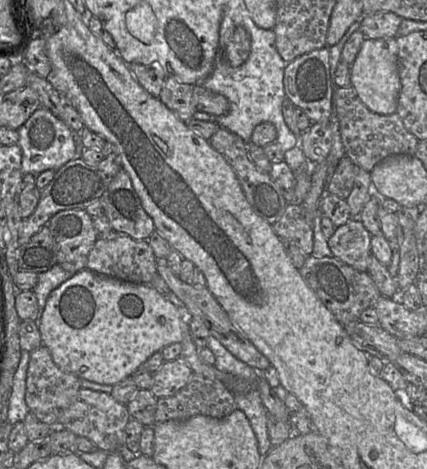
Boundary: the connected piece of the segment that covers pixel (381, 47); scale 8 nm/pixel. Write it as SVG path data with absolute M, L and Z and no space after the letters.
M396 38L365 39L354 63L351 65L351 86L361 102L372 112L381 115L396 113L401 90Z

